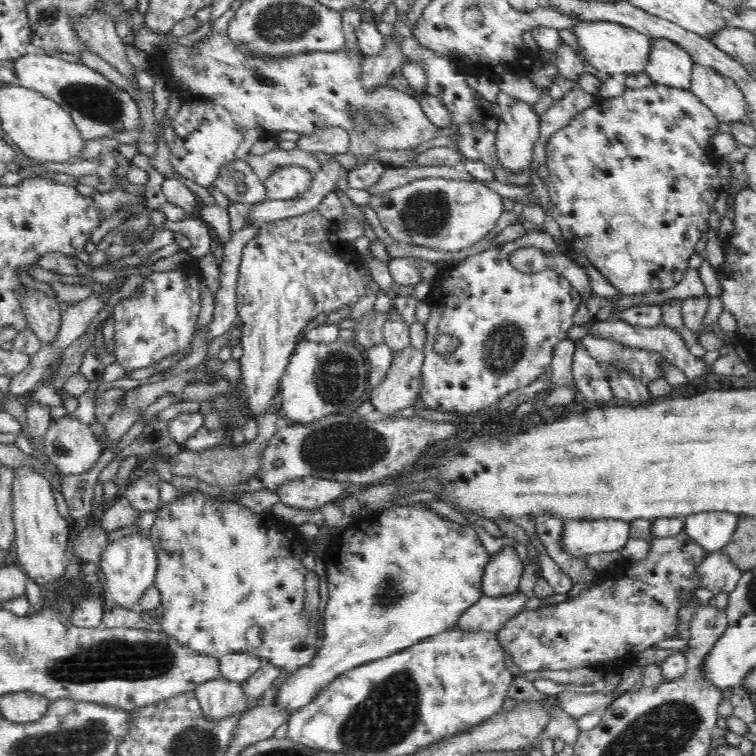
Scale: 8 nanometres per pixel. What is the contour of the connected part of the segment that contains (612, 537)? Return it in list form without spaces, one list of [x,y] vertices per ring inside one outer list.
[[[566,518],[557,544],[572,560],[585,560],[600,552],[622,552],[628,532],[628,523],[620,518]]]

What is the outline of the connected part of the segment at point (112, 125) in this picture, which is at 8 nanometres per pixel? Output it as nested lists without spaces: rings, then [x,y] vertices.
[[[33,49],[14,61],[20,84],[24,88],[37,90],[66,109],[84,138],[106,138],[114,136],[115,132],[134,132],[140,128],[138,99],[99,70]]]

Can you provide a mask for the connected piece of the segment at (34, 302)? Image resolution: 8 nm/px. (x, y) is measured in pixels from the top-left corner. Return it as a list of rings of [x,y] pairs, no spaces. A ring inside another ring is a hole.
[[[32,291],[23,306],[26,306],[30,330],[34,331],[43,346],[52,348],[58,342],[61,329],[61,302],[40,291]]]

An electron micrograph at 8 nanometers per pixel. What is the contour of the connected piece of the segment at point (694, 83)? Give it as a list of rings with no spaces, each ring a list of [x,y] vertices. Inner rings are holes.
[[[692,64],[689,89],[716,115],[722,124],[745,120],[744,95],[738,85],[713,66]]]

